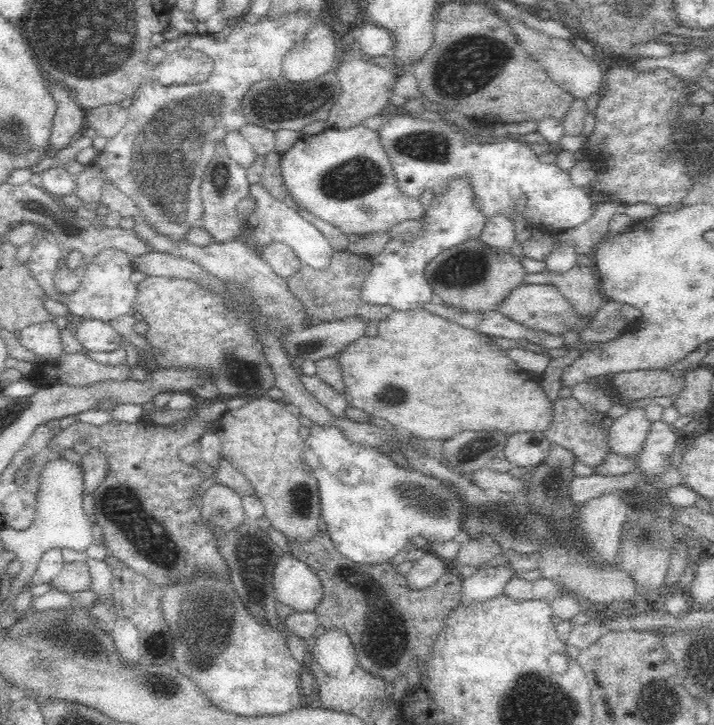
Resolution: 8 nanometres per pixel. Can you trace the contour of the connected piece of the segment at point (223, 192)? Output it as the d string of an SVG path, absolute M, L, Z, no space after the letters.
M216 154L204 172L200 194L202 194L200 228L212 236L214 244L226 244L226 242L238 240L244 228L244 222L238 218L238 204L246 198L246 194L250 194L246 170L238 162L234 162L228 154Z

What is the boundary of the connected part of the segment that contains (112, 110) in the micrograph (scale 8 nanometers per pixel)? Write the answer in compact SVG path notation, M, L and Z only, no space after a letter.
M102 104L98 108L86 110L86 128L94 128L104 138L114 138L130 120L128 108L120 104Z

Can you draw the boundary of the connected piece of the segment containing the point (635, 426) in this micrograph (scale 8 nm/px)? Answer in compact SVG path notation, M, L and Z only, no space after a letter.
M634 410L614 422L614 426L608 432L608 444L612 454L618 456L630 456L630 458L640 458L638 454L642 452L646 444L646 436L650 432L652 422L646 418L646 410Z

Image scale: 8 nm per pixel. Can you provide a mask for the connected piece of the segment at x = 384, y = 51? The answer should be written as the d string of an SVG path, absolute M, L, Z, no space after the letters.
M372 22L360 24L358 26L358 36L356 36L356 46L360 46L360 50L368 56L368 58L376 58L376 56L388 56L390 50L394 50L394 36L390 34L390 30L376 26Z

